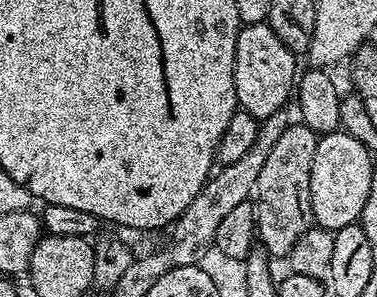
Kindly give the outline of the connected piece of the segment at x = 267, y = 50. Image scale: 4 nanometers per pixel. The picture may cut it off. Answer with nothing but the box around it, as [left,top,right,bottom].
[234,22,298,121]

